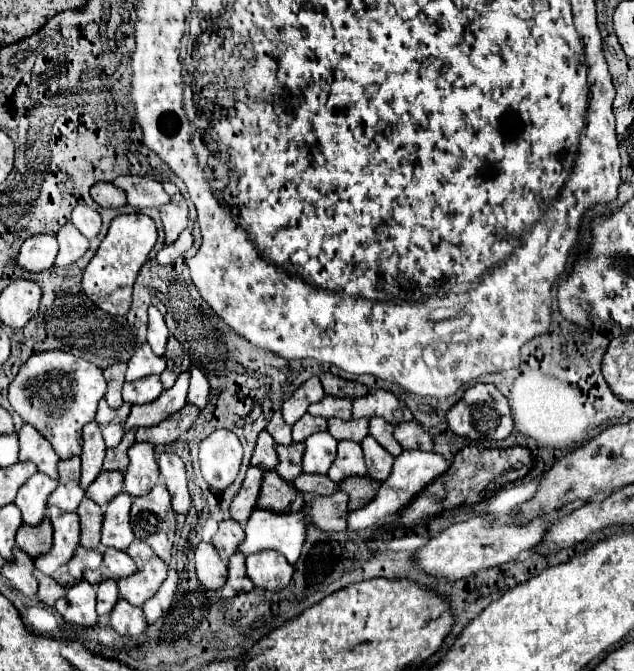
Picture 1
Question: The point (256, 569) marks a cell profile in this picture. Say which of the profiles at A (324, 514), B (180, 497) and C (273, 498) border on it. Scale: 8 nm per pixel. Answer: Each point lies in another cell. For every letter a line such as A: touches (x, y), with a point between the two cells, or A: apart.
A: apart
B: apart
C: apart

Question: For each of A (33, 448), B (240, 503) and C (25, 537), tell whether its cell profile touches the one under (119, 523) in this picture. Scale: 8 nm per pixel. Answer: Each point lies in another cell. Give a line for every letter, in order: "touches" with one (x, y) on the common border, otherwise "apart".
A: apart
B: apart
C: apart

